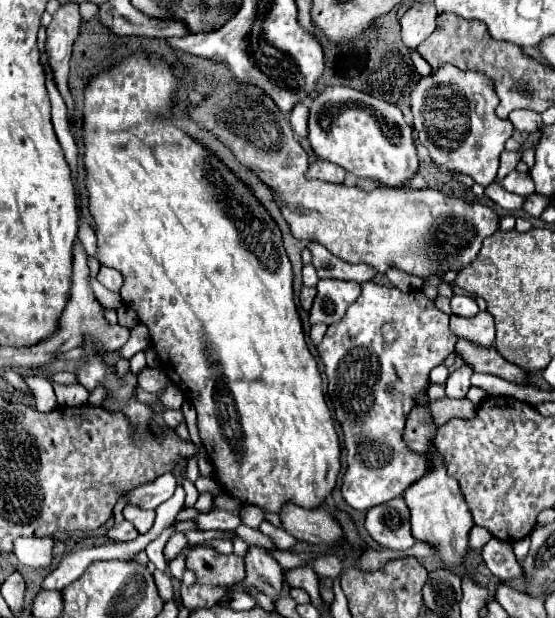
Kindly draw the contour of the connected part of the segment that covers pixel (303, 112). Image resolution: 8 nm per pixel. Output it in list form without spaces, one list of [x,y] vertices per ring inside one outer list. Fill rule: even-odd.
[[[303,100],[299,102],[299,106],[295,106],[295,110],[289,114],[289,122],[291,122],[291,128],[295,130],[297,138],[299,140],[305,140],[307,138],[307,118],[309,118],[309,106],[311,106],[311,100]]]

